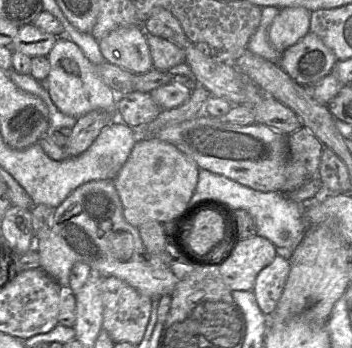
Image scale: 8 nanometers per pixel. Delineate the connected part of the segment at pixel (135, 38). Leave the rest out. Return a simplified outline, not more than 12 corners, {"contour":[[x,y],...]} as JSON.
{"contour":[[142,27],[98,41],[104,59],[134,74],[153,69]]}

